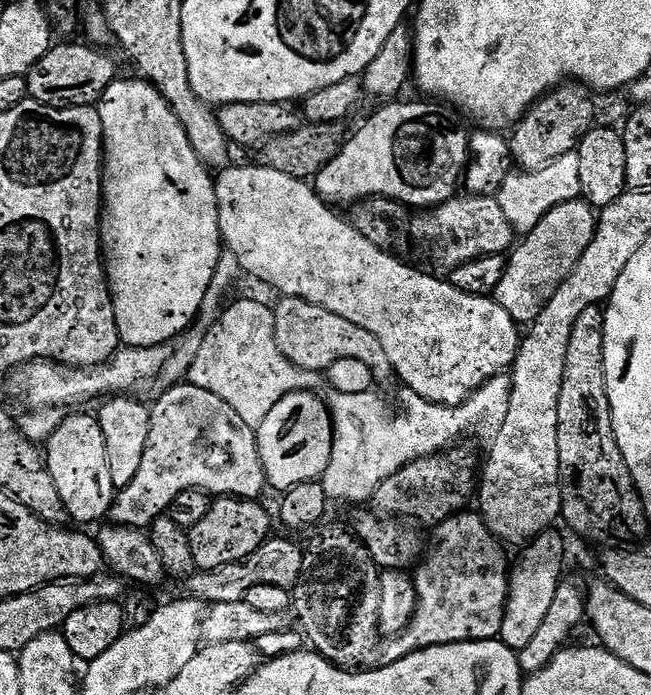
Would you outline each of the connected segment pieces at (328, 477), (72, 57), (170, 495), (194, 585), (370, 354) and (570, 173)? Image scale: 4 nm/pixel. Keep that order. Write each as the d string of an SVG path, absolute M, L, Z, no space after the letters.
M508 374L493 376L457 408L435 404L407 390L401 391L400 408L395 408L378 392L327 393L326 403L332 411L332 428L336 431L330 466L326 466L322 477L329 501L345 500L348 504L367 505L378 486L382 486L390 474L398 474L402 466L437 452L447 452L461 443L460 436L491 437L506 422L506 410L510 410L512 397L512 377Z
M53 43L46 58L28 72L28 94L31 99L55 108L91 108L99 105L102 94L118 78L116 60L103 47L84 44Z
M177 382L163 390L165 392L157 398L156 405L153 403L150 408L150 435L146 438L146 451L142 454L138 474L134 474L130 486L117 491L110 513L111 523L118 527L151 529L152 523L165 515L179 496L195 488L205 488L209 492L205 493L212 498L259 501L269 482L258 454L256 429L242 422L242 418L238 418L234 409L226 406L218 394L210 394L210 390L202 390L202 386Z
M276 539L267 540L261 548L254 550L254 554L250 554L250 558L246 558L242 562L222 566L213 572L197 571L196 575L187 577L187 595L211 606L222 602L243 600L246 590L250 590L250 586L282 586L292 590L302 574L304 548L296 545L292 540Z
M286 296L279 302L281 304L274 308L276 341L282 354L299 368L320 374L334 366L338 358L358 358L373 370L379 369L379 364L388 364L382 342L378 342L370 330L362 330L362 326L354 326L354 322L346 322L346 318L338 318L338 314L330 314L330 310L314 306L314 302L306 302L302 298Z
M576 151L570 154L562 154L550 166L546 166L537 172L523 170L513 171L512 175L502 182L499 192L495 197L502 206L502 214L506 214L506 220L510 222L513 233L526 234L554 210L554 206L562 206L571 200L581 199L582 177L578 166L578 154Z

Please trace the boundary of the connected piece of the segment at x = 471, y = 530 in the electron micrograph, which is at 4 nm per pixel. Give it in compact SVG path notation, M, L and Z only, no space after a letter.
M476 510L457 512L435 525L434 532L436 537L432 544L436 549L419 561L420 569L414 572L414 618L406 630L387 637L379 645L378 656L381 656L384 664L393 664L430 646L494 640L502 630L510 575L505 545L488 529L488 523Z

